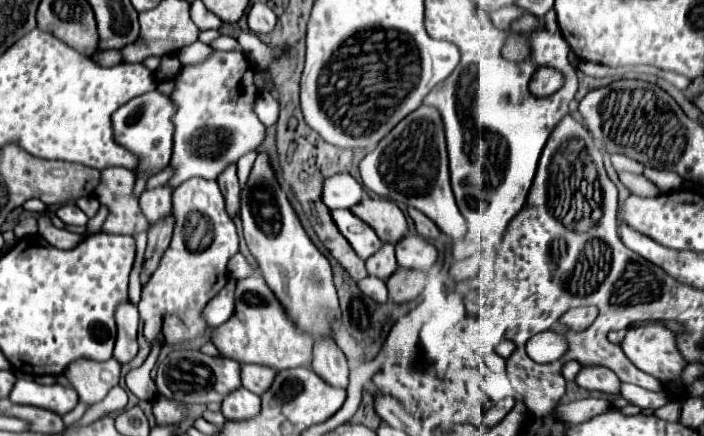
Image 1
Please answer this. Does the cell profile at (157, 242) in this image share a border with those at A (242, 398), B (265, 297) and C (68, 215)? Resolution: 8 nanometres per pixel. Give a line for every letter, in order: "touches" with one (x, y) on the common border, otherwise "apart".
A: apart
B: apart
C: apart

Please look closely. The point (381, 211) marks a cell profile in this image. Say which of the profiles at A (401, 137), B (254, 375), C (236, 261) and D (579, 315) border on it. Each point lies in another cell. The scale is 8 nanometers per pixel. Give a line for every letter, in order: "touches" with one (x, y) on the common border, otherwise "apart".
A: touches (381, 197)
B: apart
C: apart
D: apart

